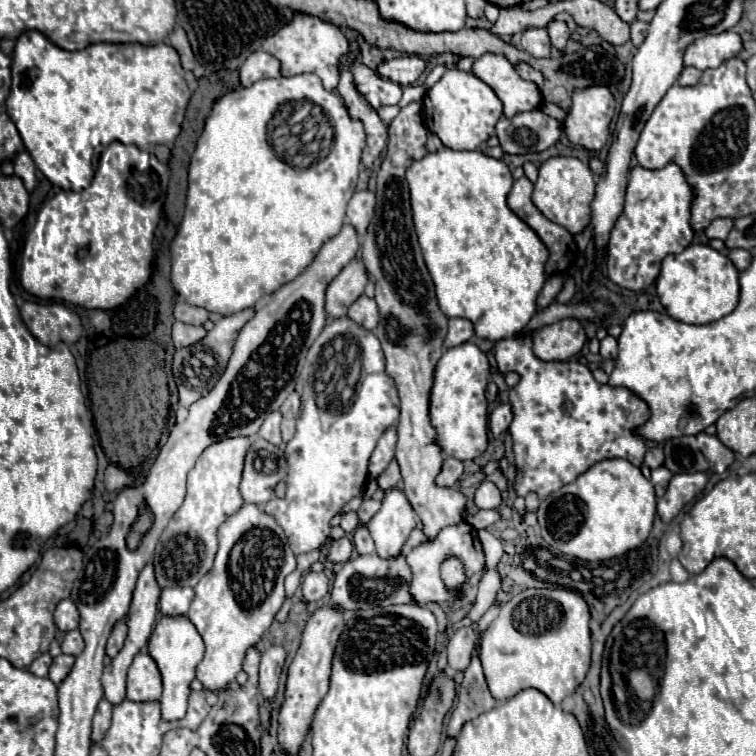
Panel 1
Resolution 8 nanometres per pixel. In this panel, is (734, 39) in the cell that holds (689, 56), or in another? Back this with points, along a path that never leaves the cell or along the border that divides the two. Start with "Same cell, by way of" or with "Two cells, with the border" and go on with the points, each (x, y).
Same cell, by way of (711, 44)

